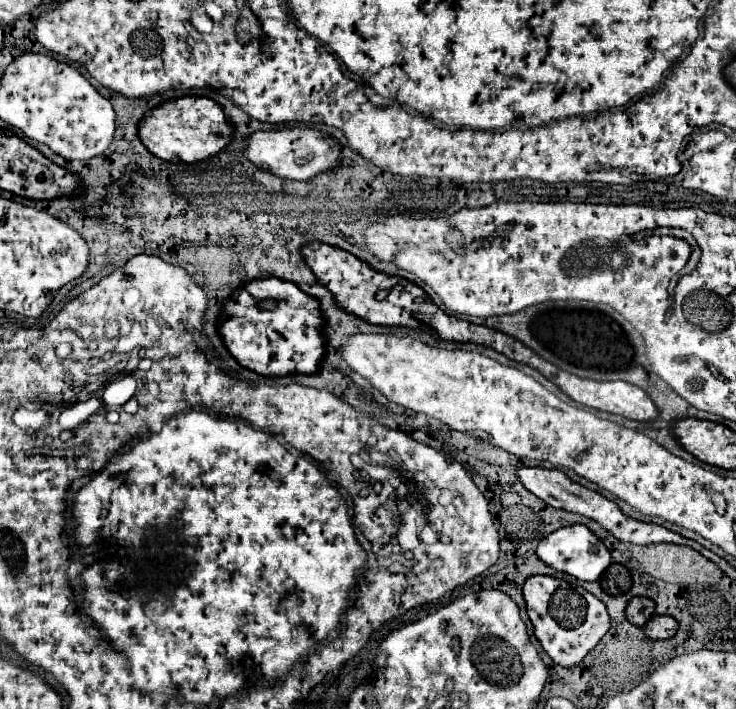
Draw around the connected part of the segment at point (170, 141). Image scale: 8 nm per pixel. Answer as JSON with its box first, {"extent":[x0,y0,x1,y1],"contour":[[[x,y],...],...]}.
{"extent":[139,97,235,163],"contour":[[[181,97],[163,103],[139,123],[139,137],[143,145],[163,161],[199,163],[211,159],[215,153],[221,153],[231,145],[233,135],[235,129],[227,121],[221,105],[209,97]]]}

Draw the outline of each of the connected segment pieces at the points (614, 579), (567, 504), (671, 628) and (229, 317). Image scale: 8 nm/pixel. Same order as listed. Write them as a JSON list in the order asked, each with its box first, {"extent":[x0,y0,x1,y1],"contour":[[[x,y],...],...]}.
[{"extent":[581,565,633,623],"contour":[[[611,565],[599,581],[581,583],[581,585],[607,605],[611,623],[627,621],[625,607],[627,607],[627,601],[631,601],[631,597],[633,597],[633,593],[631,593],[633,577],[625,565]]]},{"extent":[519,467,713,557],"contour":[[[521,467],[519,469],[519,479],[521,483],[533,493],[537,495],[539,499],[543,499],[545,503],[549,503],[551,507],[557,507],[557,509],[565,509],[565,511],[573,511],[573,513],[579,513],[579,515],[585,515],[593,521],[597,521],[599,525],[603,525],[611,535],[615,535],[619,541],[625,541],[625,543],[635,543],[635,545],[651,545],[651,543],[677,543],[677,545],[689,545],[697,551],[701,551],[705,557],[713,555],[711,551],[703,549],[701,545],[697,545],[695,541],[691,539],[685,539],[681,537],[679,533],[673,533],[661,525],[655,525],[655,523],[643,523],[643,521],[637,521],[629,515],[625,515],[617,503],[605,499],[603,495],[571,481],[565,473],[561,473],[559,469],[539,469],[539,467]]]},{"extent":[645,615,679,639],"contour":[[[655,615],[651,617],[651,621],[645,625],[647,635],[651,639],[669,639],[677,633],[679,623],[675,619],[671,619],[669,615]]]},{"extent":[219,277,325,377],"contour":[[[271,277],[251,281],[235,291],[231,301],[223,307],[219,333],[229,353],[243,367],[263,377],[287,377],[319,371],[325,357],[323,325],[325,321],[315,297],[307,297],[307,293],[303,293],[295,283]]]}]

